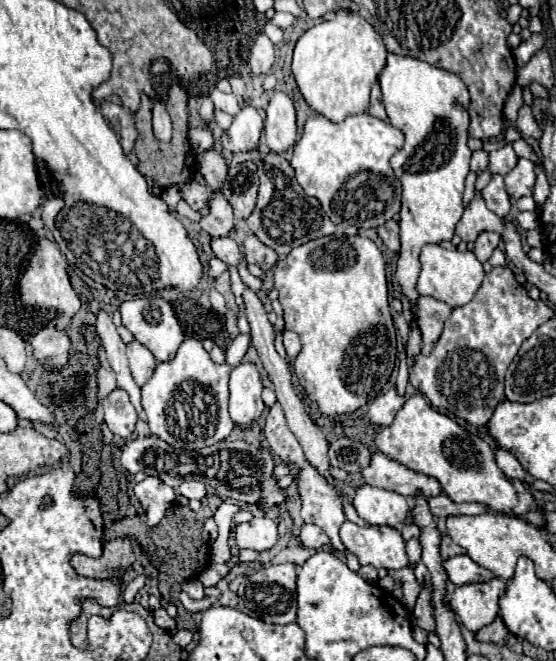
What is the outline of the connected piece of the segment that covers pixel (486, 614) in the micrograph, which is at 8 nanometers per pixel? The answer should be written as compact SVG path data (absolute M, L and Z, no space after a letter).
M494 577L482 583L456 587L450 597L452 611L460 617L466 629L478 631L492 623L500 611L500 595L504 595L504 579Z

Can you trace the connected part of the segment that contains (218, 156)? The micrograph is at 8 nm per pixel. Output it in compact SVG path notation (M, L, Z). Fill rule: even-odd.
M210 149L210 151L200 153L196 163L198 163L198 171L206 179L206 187L210 189L210 193L220 191L224 185L224 179L226 179L224 155L218 149Z

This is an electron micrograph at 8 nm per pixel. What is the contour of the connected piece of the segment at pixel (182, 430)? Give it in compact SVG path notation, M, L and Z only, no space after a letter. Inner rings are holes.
M238 335L228 346L222 365L214 363L202 343L194 337L186 339L176 357L168 363L158 363L154 375L142 387L142 407L152 435L160 437L176 449L200 449L214 445L230 435L234 423L228 415L228 377L232 367L242 361L250 345L250 335Z

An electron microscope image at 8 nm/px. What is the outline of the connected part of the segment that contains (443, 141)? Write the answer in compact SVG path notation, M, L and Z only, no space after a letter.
M388 53L380 85L388 119L404 133L402 149L390 159L390 165L402 183L402 209L398 223L402 249L396 279L402 285L404 295L414 303L418 299L416 279L420 273L418 255L422 245L450 241L454 227L464 213L462 193L472 155L468 149L470 93L456 73L394 53Z

